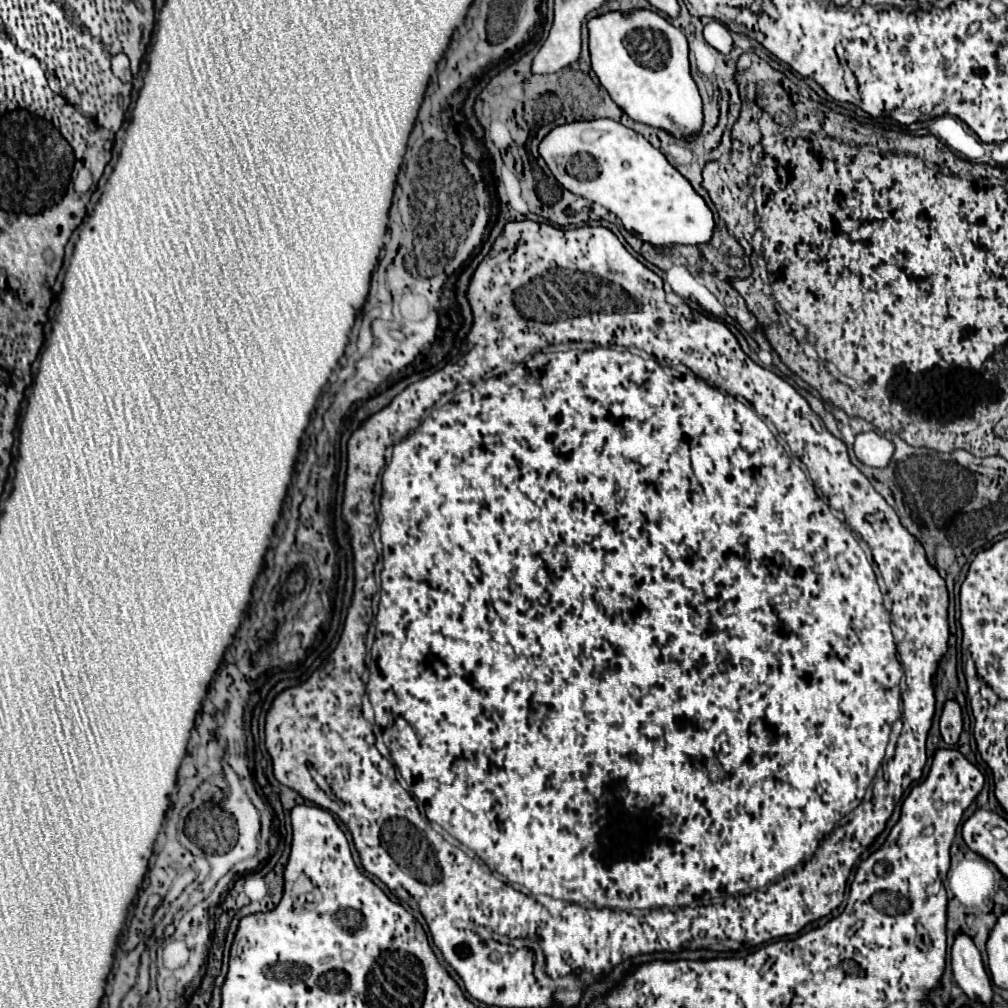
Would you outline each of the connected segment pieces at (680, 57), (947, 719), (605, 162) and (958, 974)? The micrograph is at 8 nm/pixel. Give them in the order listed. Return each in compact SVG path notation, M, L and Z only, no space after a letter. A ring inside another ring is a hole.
M634 10L630 16L610 12L590 20L588 30L592 70L616 106L634 122L660 128L678 140L694 140L704 126L704 112L690 74L686 36L652 10Z
M948 700L948 706L942 712L940 718L940 734L942 740L950 746L954 746L960 738L962 732L962 716L960 716L960 706L954 700Z
M600 118L590 122L572 122L558 126L542 140L540 154L564 188L586 200L602 204L620 218L626 230L640 234L642 240L654 246L706 244L712 238L714 216L704 198L696 194L692 184L666 160L666 156L660 150L656 150L642 134L622 126L620 122Z
M964 934L956 936L954 940L952 970L954 970L954 980L958 982L958 986L964 990L964 994L970 1000L982 1002L986 1006L992 1004L994 992L992 992L990 976L984 970L978 948Z

